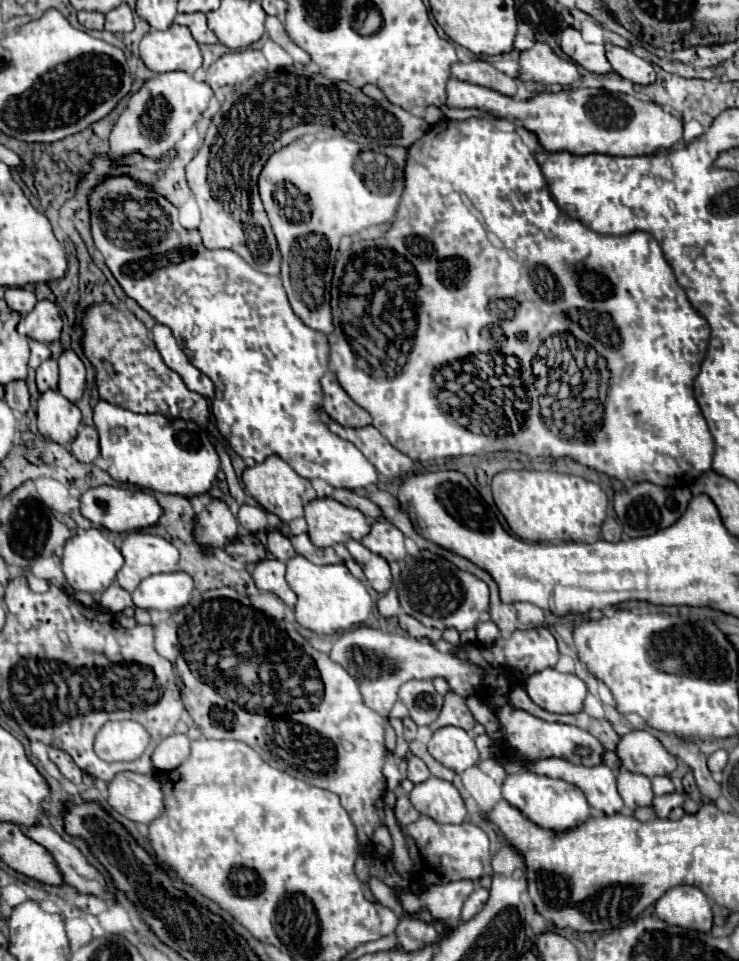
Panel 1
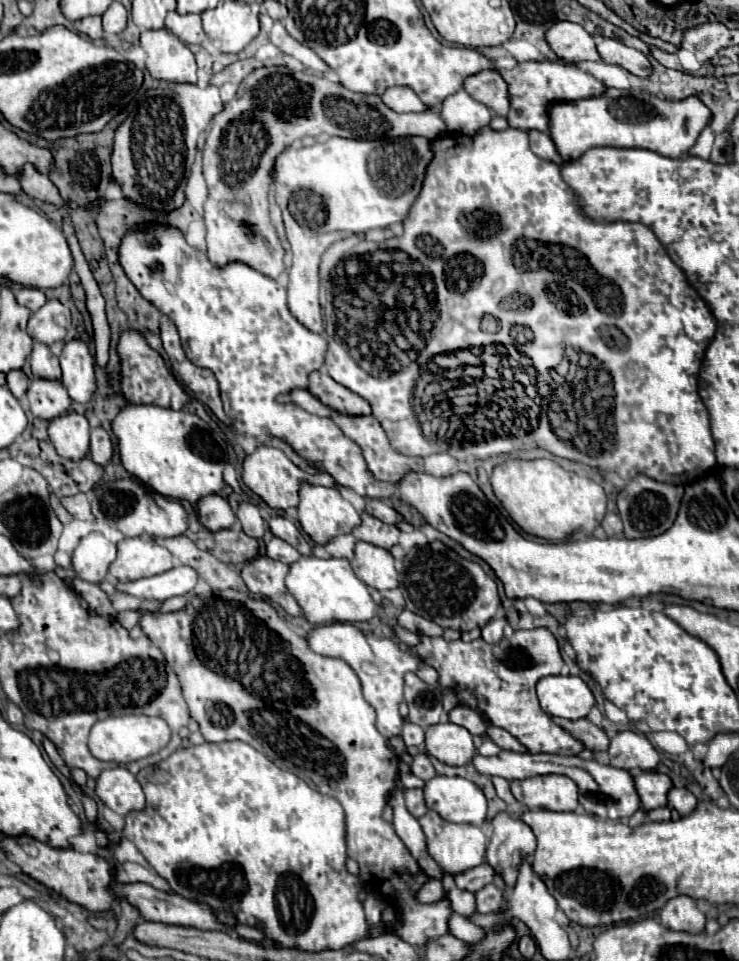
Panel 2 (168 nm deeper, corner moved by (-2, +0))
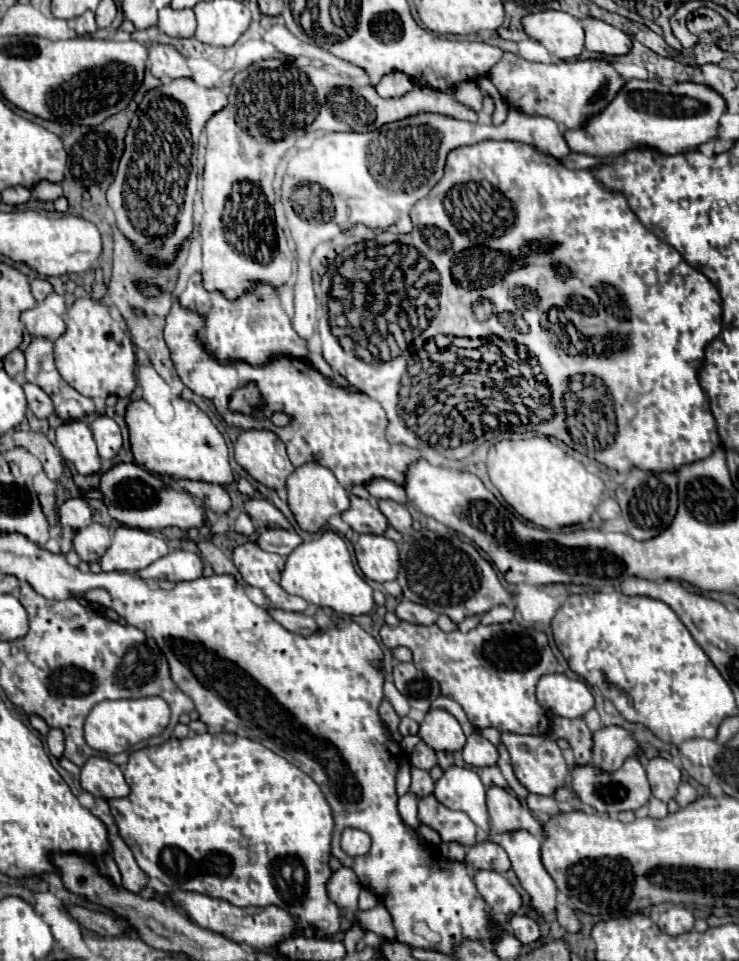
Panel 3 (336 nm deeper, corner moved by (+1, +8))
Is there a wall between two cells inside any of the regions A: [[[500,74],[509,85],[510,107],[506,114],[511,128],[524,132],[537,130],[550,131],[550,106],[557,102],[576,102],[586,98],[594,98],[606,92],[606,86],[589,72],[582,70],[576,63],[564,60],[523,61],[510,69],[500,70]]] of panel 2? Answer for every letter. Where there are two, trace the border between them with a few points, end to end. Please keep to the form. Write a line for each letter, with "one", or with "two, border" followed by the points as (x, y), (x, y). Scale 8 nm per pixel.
A: one

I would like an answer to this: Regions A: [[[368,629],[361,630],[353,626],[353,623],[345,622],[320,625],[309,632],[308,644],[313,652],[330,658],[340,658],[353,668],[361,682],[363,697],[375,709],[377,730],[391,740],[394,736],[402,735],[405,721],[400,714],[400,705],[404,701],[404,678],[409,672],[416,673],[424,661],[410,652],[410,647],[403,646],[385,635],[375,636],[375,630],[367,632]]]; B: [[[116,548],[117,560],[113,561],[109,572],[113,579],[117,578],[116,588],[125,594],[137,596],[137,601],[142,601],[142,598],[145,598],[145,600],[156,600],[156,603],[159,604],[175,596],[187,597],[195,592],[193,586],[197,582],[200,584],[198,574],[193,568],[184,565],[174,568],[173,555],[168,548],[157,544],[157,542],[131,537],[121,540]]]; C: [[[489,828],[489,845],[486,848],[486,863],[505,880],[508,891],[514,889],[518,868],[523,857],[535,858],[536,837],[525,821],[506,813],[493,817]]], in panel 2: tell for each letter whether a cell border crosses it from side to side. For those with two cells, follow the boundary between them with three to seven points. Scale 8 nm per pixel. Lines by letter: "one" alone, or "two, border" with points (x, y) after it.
A: one
B: two, border (173, 567), (161, 573), (140, 577), (133, 581), (116, 583)
C: one

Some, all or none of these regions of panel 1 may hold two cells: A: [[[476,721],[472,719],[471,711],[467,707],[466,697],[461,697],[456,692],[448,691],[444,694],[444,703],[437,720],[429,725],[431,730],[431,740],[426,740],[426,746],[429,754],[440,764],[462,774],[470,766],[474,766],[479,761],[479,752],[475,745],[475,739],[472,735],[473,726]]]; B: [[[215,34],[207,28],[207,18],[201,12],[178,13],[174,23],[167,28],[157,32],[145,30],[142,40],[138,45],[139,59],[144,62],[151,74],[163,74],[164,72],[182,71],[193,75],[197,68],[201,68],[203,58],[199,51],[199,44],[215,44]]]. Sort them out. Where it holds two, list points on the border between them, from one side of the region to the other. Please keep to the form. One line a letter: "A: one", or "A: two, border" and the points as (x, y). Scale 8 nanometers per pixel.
A: two, border (431, 731), (443, 725), (456, 725), (470, 732)
B: two, border (173, 23), (183, 25), (198, 44)

